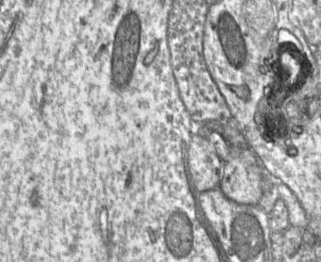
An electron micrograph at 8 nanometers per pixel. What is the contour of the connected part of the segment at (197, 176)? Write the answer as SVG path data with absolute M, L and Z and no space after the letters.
M194 134L186 154L187 167L194 190L202 193L219 187L224 161L217 155L208 139Z

